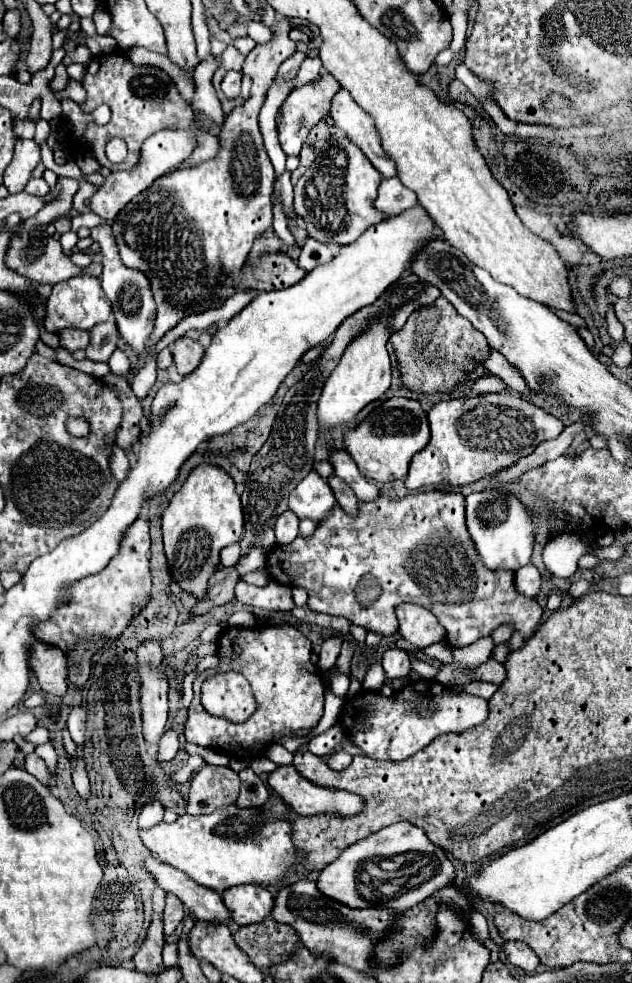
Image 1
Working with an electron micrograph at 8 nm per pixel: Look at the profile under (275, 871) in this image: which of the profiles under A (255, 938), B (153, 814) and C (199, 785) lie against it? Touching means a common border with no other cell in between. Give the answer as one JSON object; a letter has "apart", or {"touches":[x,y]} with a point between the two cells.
{"A":"apart","B":{"touches":[151,827]},"C":{"touches":[208,812]}}

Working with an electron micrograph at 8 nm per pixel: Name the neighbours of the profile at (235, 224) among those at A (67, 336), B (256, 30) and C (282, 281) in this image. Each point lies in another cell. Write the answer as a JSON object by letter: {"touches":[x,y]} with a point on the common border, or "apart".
{"A":"apart","B":{"touches":[268,40]},"C":{"touches":[241,269]}}

